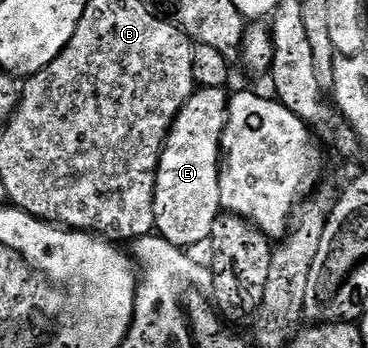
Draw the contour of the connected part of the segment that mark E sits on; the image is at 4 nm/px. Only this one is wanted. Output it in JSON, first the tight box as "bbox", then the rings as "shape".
{"bbox":[154,89,229,246],"shape":[[[198,89],[176,115],[162,146],[154,192],[154,227],[157,236],[172,246],[209,242],[212,227],[223,212],[218,166],[222,164],[222,136],[229,110],[226,89]]]}

